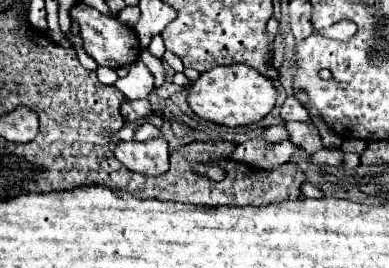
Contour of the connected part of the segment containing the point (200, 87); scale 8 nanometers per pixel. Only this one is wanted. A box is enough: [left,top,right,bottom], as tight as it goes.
[187,64,277,128]

